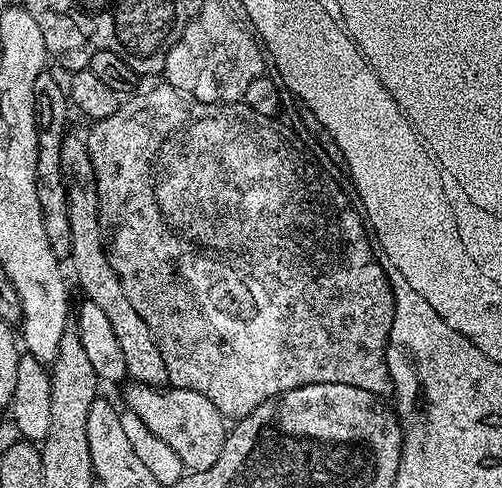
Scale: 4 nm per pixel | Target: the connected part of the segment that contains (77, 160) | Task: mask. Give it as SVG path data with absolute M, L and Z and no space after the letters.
M67 132L60 147L60 163L62 178L66 181L66 198L70 201L68 224L72 226L72 247L69 264L74 264L74 277L83 289L85 300L96 303L104 315L108 315L108 323L112 323L112 331L124 351L126 376L130 381L142 381L146 385L165 386L168 382L168 367L164 367L164 355L160 355L160 347L144 319L132 307L128 295L124 295L124 287L112 271L110 257L102 244L100 231L100 215L98 214L98 188L96 175L92 167L90 152L86 146L86 138L80 132Z

